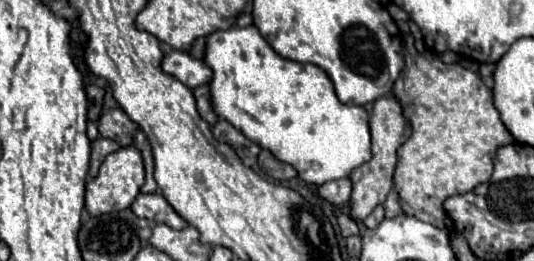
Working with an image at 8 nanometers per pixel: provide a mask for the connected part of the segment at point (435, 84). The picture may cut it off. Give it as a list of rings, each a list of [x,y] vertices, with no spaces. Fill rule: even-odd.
[[[410,51],[406,67],[392,87],[392,95],[412,125],[412,135],[398,149],[394,191],[400,195],[404,215],[446,229],[442,203],[446,197],[464,195],[490,179],[492,157],[500,145],[514,143],[514,137],[500,121],[492,105],[492,93],[482,79],[462,65],[446,65],[436,55]]]

